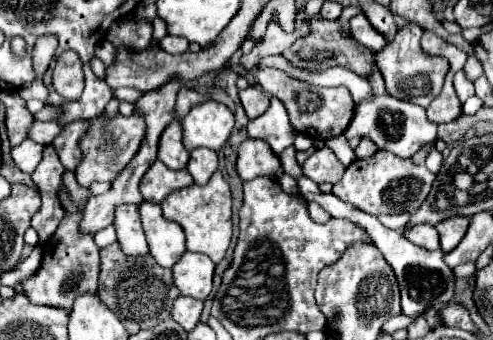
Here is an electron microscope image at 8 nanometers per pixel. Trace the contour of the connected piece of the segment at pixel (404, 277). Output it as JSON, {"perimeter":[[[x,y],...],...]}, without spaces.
{"perimeter":[[[300,177],[298,179],[298,187],[300,187],[300,193],[308,201],[318,203],[332,217],[352,221],[356,227],[362,227],[362,231],[366,231],[370,235],[372,243],[380,249],[380,253],[386,257],[386,261],[392,265],[392,269],[394,269],[394,273],[398,277],[398,285],[400,285],[400,293],[402,293],[402,313],[404,315],[418,317],[430,307],[440,307],[442,303],[446,303],[454,295],[454,273],[444,263],[444,259],[442,259],[444,253],[440,249],[438,251],[426,251],[426,249],[410,243],[408,239],[404,239],[404,235],[400,231],[384,227],[374,215],[366,215],[364,211],[358,211],[356,207],[350,207],[350,203],[344,203],[342,199],[338,199],[332,193],[322,193],[318,189],[318,183],[314,183],[308,177]]]}

